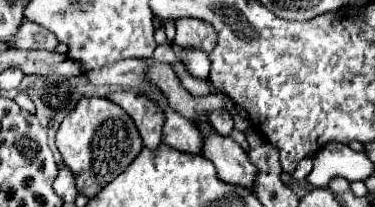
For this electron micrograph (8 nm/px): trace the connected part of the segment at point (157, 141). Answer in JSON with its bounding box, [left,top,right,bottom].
[107,91,165,151]

